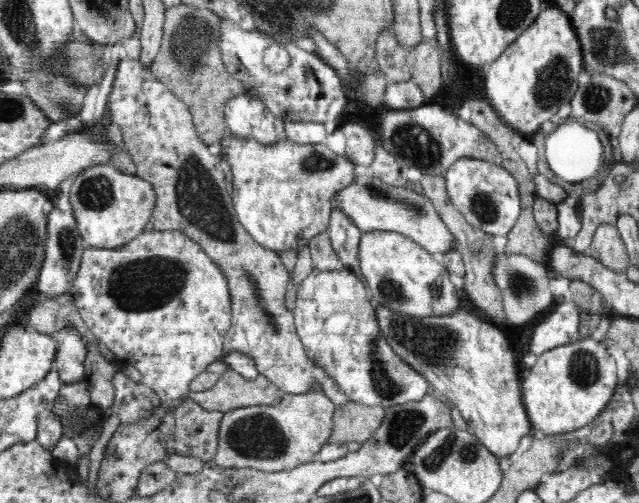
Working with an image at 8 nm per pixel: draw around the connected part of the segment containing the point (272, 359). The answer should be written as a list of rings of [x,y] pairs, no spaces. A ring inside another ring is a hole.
[[[121,58],[117,65],[112,92],[108,96],[108,112],[122,131],[124,149],[136,165],[137,176],[152,183],[156,202],[150,222],[156,231],[177,231],[198,243],[202,250],[217,264],[226,277],[231,298],[231,325],[226,333],[222,355],[240,351],[253,358],[258,373],[268,378],[283,393],[307,393],[314,385],[332,399],[334,408],[345,405],[349,398],[324,373],[324,369],[312,362],[306,354],[294,324],[292,310],[285,305],[288,290],[288,270],[275,250],[260,246],[248,235],[238,220],[232,195],[226,191],[223,160],[215,148],[204,144],[198,137],[188,106],[178,100],[168,87],[156,78],[154,71],[144,69],[138,59]]]

